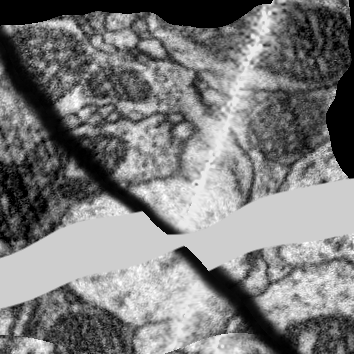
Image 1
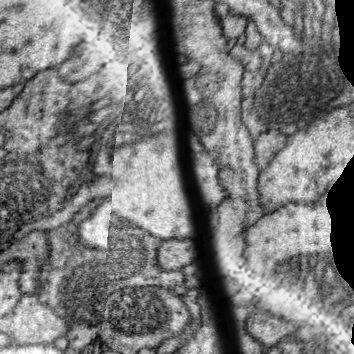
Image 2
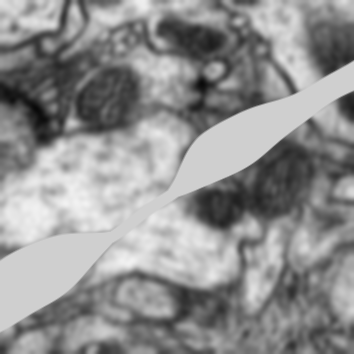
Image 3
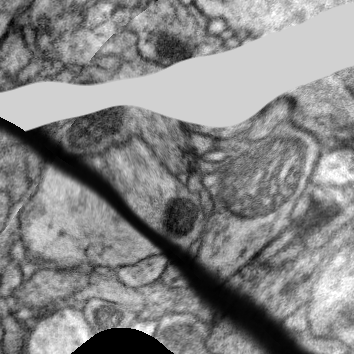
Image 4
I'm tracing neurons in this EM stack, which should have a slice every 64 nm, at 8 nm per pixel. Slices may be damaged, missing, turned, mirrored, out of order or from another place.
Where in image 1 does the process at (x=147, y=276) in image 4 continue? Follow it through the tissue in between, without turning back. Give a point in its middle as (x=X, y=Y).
(x=149, y=339)

